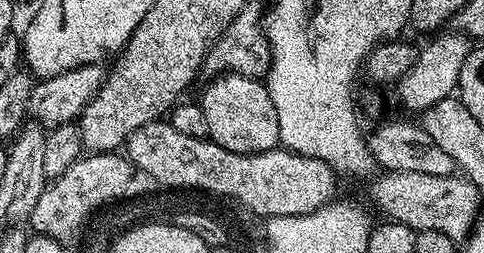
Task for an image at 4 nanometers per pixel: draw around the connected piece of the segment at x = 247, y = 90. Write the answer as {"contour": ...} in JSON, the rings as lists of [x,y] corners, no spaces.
{"contour":[[[221,73],[214,79],[217,80],[199,96],[203,117],[207,117],[209,139],[231,153],[259,155],[264,151],[274,150],[281,142],[279,137],[279,113],[275,113],[275,105],[269,96],[268,86],[262,80],[252,79],[246,75]]]}

